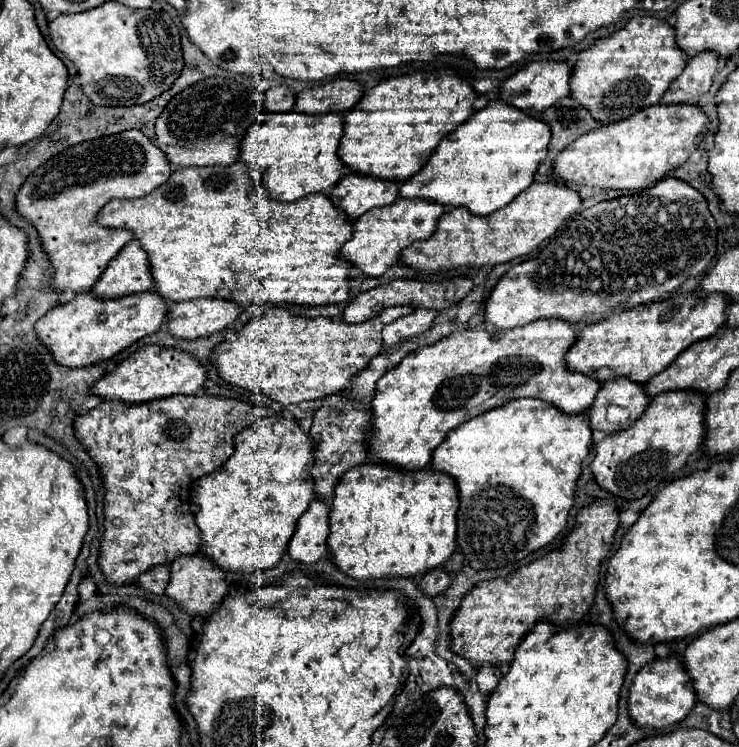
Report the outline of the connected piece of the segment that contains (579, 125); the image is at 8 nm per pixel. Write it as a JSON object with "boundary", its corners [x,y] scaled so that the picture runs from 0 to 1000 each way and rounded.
{"boundary":[[[744,142],[742,147],[736,147],[731,153],[731,161],[739,163],[744,169],[747,185],[742,193],[742,209],[731,217],[723,241],[736,244],[744,241],[744,225],[747,225],[747,214],[769,195],[774,193],[782,182],[809,171],[812,166],[801,158],[801,153],[796,153],[796,147],[790,145],[755,145],[755,142]]]}

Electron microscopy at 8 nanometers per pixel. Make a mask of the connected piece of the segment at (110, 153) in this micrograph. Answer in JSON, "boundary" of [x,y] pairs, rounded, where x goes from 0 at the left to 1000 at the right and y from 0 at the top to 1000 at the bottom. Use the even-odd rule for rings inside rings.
{"boundary":[[[171,174],[171,177],[154,179],[154,182],[143,182],[143,185],[135,185],[135,187],[124,187],[124,190],[97,195],[97,198],[70,209],[54,225],[49,225],[35,238],[27,257],[22,260],[22,284],[30,292],[35,292],[35,297],[41,297],[51,311],[57,335],[62,337],[65,351],[73,359],[70,367],[68,367],[68,386],[76,388],[76,391],[97,388],[103,394],[124,386],[133,378],[135,367],[143,361],[146,351],[179,319],[179,313],[173,313],[168,308],[135,305],[130,300],[133,281],[141,273],[146,273],[152,265],[189,265],[189,262],[198,262],[200,257],[219,249],[227,241],[230,233],[233,233],[233,222],[225,214],[225,209],[189,174]]]}

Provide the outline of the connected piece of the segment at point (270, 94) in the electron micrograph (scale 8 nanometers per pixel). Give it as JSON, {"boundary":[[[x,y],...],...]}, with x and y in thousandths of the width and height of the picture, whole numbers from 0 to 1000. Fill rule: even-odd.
{"boundary":[[[376,115],[376,118],[365,118],[360,123],[357,145],[360,145],[360,150],[392,150],[398,137],[401,137],[401,131],[398,131],[395,120],[390,115]]]}

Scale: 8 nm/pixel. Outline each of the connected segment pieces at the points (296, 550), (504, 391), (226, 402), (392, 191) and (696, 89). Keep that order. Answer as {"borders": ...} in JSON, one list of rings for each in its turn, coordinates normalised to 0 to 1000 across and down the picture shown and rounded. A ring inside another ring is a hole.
{"borders":[[[[422,669],[417,685],[403,696],[401,712],[390,728],[390,742],[395,750],[409,755],[428,755],[444,742],[441,720],[447,712],[444,675],[436,669]]],[[[725,428],[693,442],[622,442],[606,452],[595,452],[595,458],[585,463],[568,463],[568,469],[552,474],[541,490],[525,495],[509,511],[509,525],[501,538],[503,570],[498,570],[501,616],[541,624],[544,629],[571,629],[582,621],[587,600],[604,589],[609,576],[696,533],[731,533],[763,554],[796,549],[812,514],[798,503],[766,495],[763,477],[769,466],[774,466],[774,458],[779,458],[774,434],[763,428]]],[[[230,530],[230,533],[219,533],[211,538],[198,538],[198,541],[165,541],[165,538],[138,538],[133,541],[127,549],[122,549],[114,557],[106,557],[100,562],[100,584],[106,586],[106,592],[119,602],[122,613],[130,618],[135,635],[138,635],[138,645],[141,645],[141,715],[135,723],[135,744],[133,744],[133,758],[143,774],[143,779],[165,784],[165,782],[176,782],[181,779],[189,768],[206,763],[208,758],[217,755],[233,755],[238,747],[244,744],[254,744],[254,742],[265,742],[271,736],[271,710],[263,701],[263,691],[257,685],[257,653],[260,645],[268,643],[271,637],[279,637],[290,629],[295,629],[317,605],[317,584],[325,576],[333,576],[336,570],[346,568],[352,562],[349,549],[341,541],[330,541],[322,535],[311,535],[311,533],[295,533],[295,530]]],[[[468,233],[449,252],[444,265],[460,284],[468,286],[471,295],[482,295],[503,278],[517,278],[536,270],[539,252],[539,244],[520,244],[490,233]]],[[[953,70],[931,80],[926,96],[901,120],[896,139],[945,139],[947,129],[961,120],[969,91],[972,75],[963,70]]]]}

